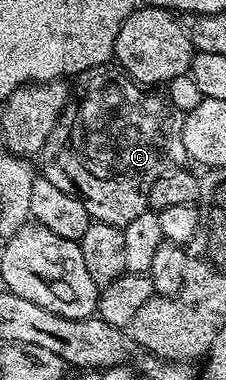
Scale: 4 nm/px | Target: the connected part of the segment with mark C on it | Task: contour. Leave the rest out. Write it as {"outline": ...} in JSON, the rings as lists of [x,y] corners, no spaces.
{"outline":[[[100,69],[89,74],[77,91],[75,88],[75,99],[67,108],[66,121],[57,123],[46,145],[40,150],[38,171],[43,179],[50,181],[57,189],[68,191],[84,202],[89,216],[95,222],[122,229],[130,221],[134,221],[138,213],[149,210],[150,185],[158,181],[160,174],[172,170],[188,159],[182,145],[185,112],[176,108],[163,94],[147,95],[144,92],[147,90],[138,85],[123,69],[108,70]]]}

